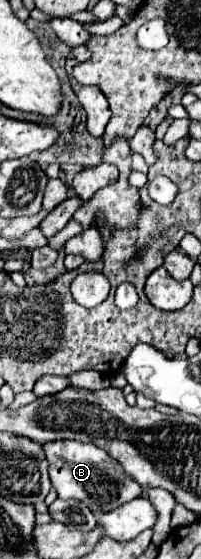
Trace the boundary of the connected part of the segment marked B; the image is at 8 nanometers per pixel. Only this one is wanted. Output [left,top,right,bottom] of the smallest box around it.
[43,441,143,515]

